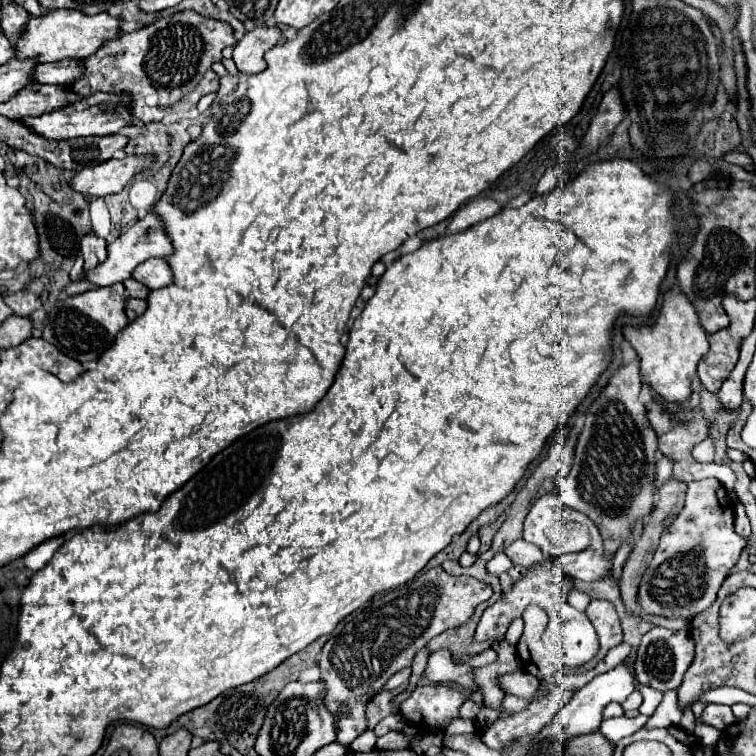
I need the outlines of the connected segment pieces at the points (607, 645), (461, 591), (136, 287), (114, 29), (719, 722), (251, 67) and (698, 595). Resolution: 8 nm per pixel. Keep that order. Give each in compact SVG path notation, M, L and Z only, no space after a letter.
M593 598L591 604L587 606L585 614L587 614L587 618L591 618L591 624L597 628L601 650L589 664L577 668L577 672L587 672L587 670L595 668L597 662L601 662L611 648L615 648L623 642L623 630L619 624L619 616L617 616L615 606L611 602L601 600L601 598Z
M437 566L437 568L427 570L425 574L419 574L419 578L415 582L411 582L407 586L401 586L397 590L385 592L385 594L377 594L365 606L355 610L345 620L345 626L341 628L341 632L329 638L329 642L323 646L321 656L319 656L321 680L325 680L325 684L327 684L325 706L331 712L339 714L337 742L349 746L359 734L363 734L365 728L367 728L365 706L381 690L383 682L391 674L395 674L397 670L411 666L411 662L413 662L415 654L419 652L419 648L423 648L433 636L445 632L449 628L457 628L457 626L463 626L465 622L469 622L469 618L473 616L473 610L481 602L487 602L491 598L491 594L493 594L491 586L487 586L487 584L475 580L475 578L451 576L441 566Z
M133 278L125 280L123 284L125 284L125 290L127 290L127 294L129 294L131 298L147 298L147 294L149 294L149 288L143 286L141 282L133 280Z
M51 10L45 16L39 18L31 18L25 34L15 42L17 48L17 58L37 58L37 62L57 62L63 58L87 58L91 54L95 54L95 50L99 50L99 46L103 46L103 42L109 42L111 38L121 36L121 18L119 16L111 16L107 12L89 16L83 14L81 10Z
M707 704L701 718L703 718L705 724L715 726L717 730L725 730L727 726L731 726L737 720L733 716L731 708L729 706L723 706L723 704Z
M257 26L253 32L247 32L235 46L233 58L241 72L257 74L265 68L263 54L283 42L283 32L277 26Z
M717 478L691 482L687 488L685 508L663 532L661 544L641 578L641 612L663 618L695 618L715 602L719 586L737 564L749 542L749 538L739 536L733 528L733 500L723 484Z

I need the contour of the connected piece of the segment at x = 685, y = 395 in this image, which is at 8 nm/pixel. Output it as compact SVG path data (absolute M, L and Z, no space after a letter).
M667 292L665 304L651 326L631 326L623 328L625 340L635 348L641 358L641 372L647 384L667 402L685 404L691 398L691 382L697 372L699 360L707 354L709 342L707 332L701 328L697 312L685 294Z

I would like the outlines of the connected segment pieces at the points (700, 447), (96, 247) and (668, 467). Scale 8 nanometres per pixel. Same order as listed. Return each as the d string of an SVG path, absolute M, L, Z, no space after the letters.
M703 440L701 444L697 444L693 448L693 458L697 462L713 462L713 442L711 440Z
M87 234L81 240L81 252L85 258L85 270L93 270L107 260L107 242L97 238L95 234Z
M661 452L657 454L657 480L655 480L655 486L657 486L657 488L671 476L673 464L675 464L675 462L671 462L671 458L663 456Z

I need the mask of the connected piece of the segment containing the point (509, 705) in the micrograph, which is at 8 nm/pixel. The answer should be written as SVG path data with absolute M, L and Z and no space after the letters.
M507 694L507 696L505 696L505 700L503 700L503 708L505 708L503 716L509 716L509 714L513 714L513 712L523 710L527 704L529 704L529 700L523 700L523 698L509 696L509 694Z

